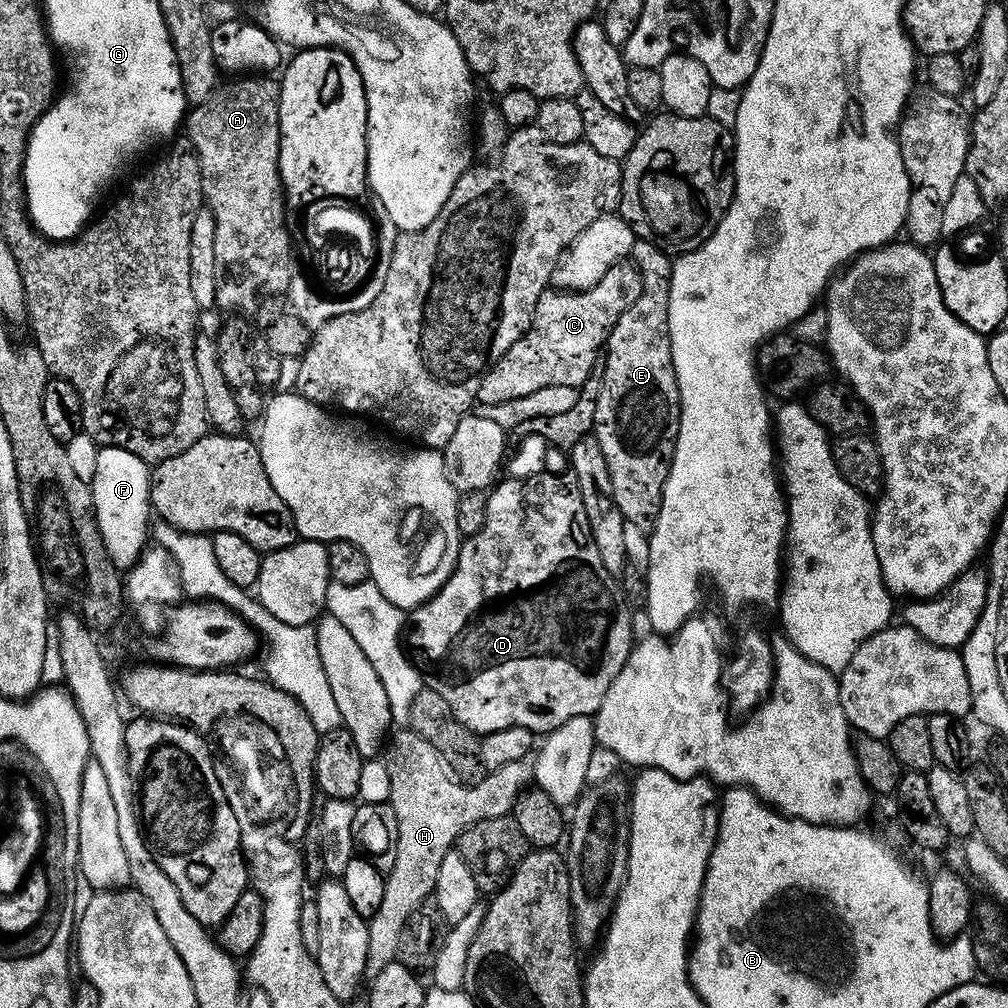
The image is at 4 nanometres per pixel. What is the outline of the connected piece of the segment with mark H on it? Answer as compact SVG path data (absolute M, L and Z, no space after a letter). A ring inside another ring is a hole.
M403 731L398 733L393 740L391 737L387 741L386 751L382 756L386 771L390 774L390 792L387 803L392 805L396 815L396 857L394 866L386 874L382 906L378 906L378 914L374 914L368 920L368 957L364 971L365 977L368 978L376 976L378 970L382 970L382 966L393 963L397 959L396 951L401 951L402 948L398 942L398 934L402 934L402 926L406 926L410 914L418 905L425 903L435 893L438 882L438 866L442 866L442 860L454 848L459 836L468 827L474 826L475 823L480 823L484 819L509 815L513 811L516 799L534 780L534 772L531 767L498 766L498 770L493 772L485 771L482 782L461 784L448 771L438 750L434 750L434 746L430 746L430 742L423 740L417 732Z

